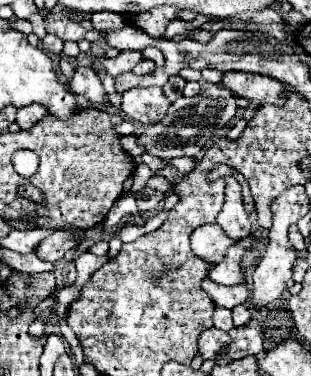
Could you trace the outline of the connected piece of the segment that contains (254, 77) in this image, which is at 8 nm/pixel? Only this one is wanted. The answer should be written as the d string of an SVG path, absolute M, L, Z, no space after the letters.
M228 72L224 74L222 86L232 90L236 96L248 98L256 106L262 104L282 104L284 102L284 82L276 82L274 78L260 76L260 74L248 74L248 72Z

